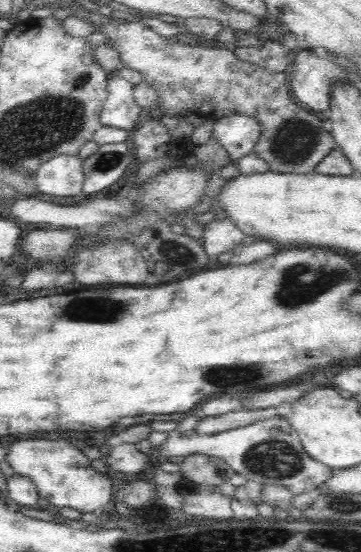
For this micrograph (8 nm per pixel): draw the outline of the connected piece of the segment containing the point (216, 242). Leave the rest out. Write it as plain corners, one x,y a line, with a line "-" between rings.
226,218
223,221
215,219
209,225
206,225
201,241
207,255
219,257
219,255
235,249
237,245
241,245
241,239
246,239
246,237
241,235
241,230
231,219

